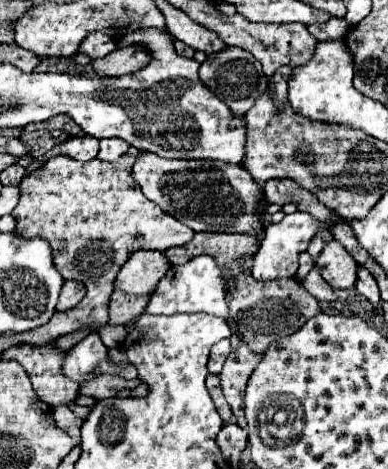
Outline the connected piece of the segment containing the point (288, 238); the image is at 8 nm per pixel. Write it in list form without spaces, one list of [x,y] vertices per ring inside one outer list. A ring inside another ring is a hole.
[[[291,213],[291,215],[285,215],[279,223],[271,223],[267,229],[265,229],[265,237],[259,245],[259,251],[253,259],[253,277],[255,279],[281,279],[281,277],[293,277],[297,273],[297,267],[299,267],[299,253],[307,251],[307,245],[309,241],[317,235],[317,231],[323,231],[327,229],[327,223],[325,221],[317,221],[315,217],[311,217],[309,213]]]

